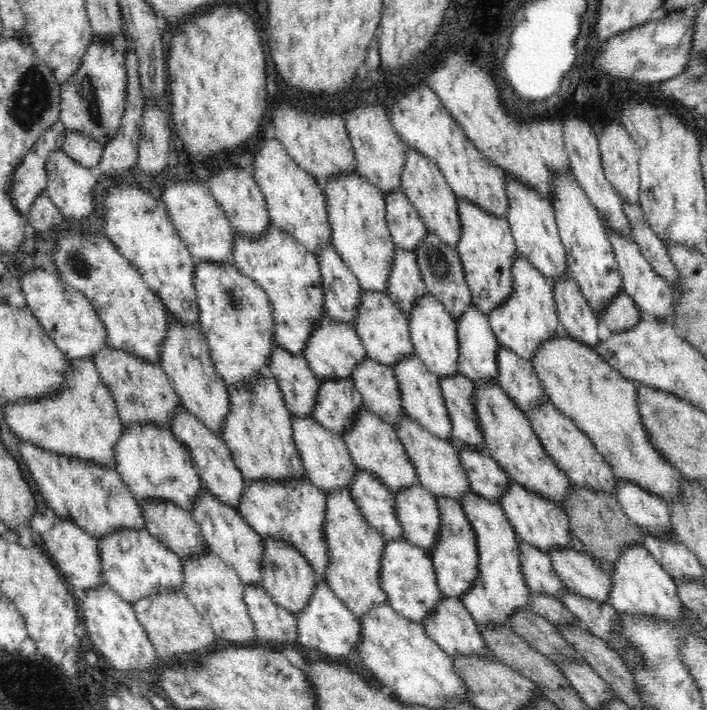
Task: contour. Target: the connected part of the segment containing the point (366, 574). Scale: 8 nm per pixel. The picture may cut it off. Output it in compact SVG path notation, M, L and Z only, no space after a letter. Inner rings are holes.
M330 490L326 493L326 514L324 530L330 566L326 570L325 584L332 589L334 595L352 611L356 616L368 614L372 608L388 603L388 595L382 589L380 575L380 558L386 548L385 538L372 528L360 508L352 499L349 490Z

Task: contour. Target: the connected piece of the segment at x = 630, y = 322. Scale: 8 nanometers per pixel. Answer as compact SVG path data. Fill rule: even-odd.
M621 291L598 317L600 324L605 324L611 332L624 332L634 329L641 320L642 314L636 301Z

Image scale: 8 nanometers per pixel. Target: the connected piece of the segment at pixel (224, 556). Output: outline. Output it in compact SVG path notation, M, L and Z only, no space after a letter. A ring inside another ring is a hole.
M203 490L198 494L190 514L194 517L194 522L200 525L209 550L229 565L230 569L234 569L243 584L260 585L264 541L262 536L252 530L237 509L220 502L209 490Z

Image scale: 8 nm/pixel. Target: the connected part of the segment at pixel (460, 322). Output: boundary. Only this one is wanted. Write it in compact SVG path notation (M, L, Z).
M472 304L468 311L456 318L458 331L458 372L475 382L497 382L498 380L498 339L489 324L489 316Z

